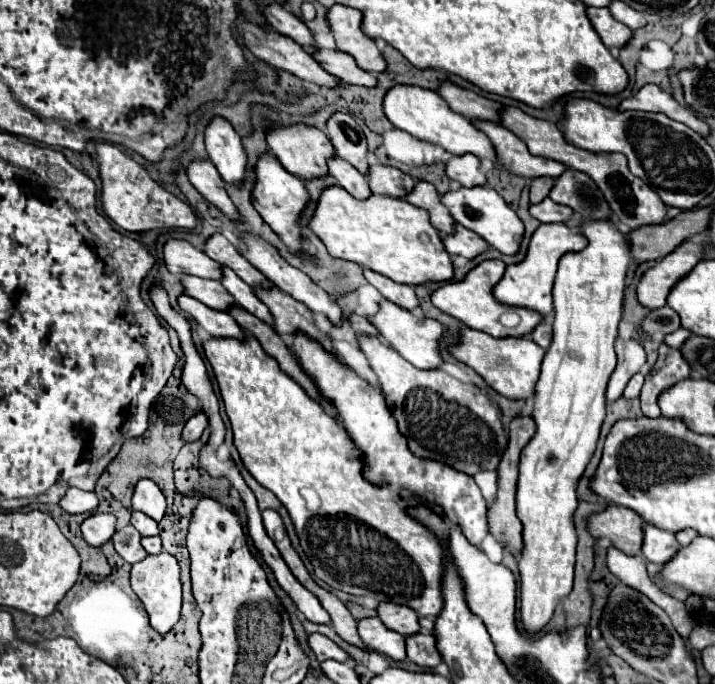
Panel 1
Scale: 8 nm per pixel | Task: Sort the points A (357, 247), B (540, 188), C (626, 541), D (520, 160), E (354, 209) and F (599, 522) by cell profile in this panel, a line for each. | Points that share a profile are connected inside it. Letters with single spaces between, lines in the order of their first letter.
A E
B
C F
D

